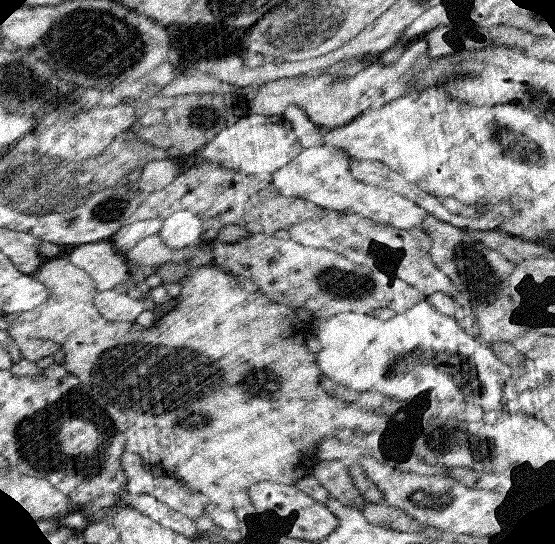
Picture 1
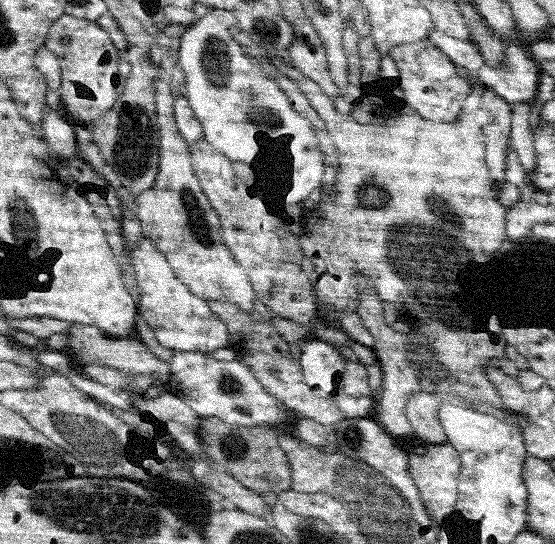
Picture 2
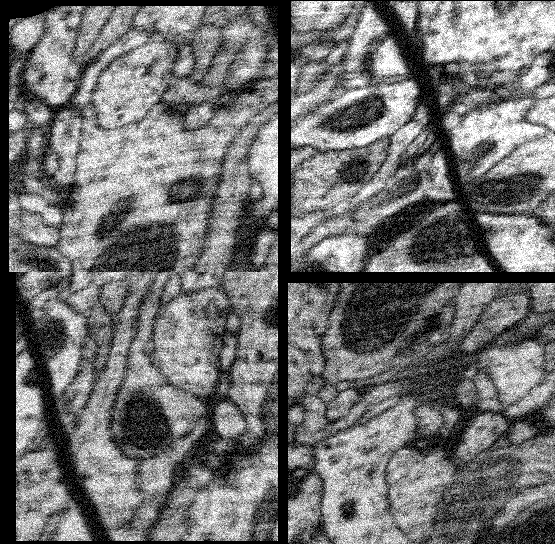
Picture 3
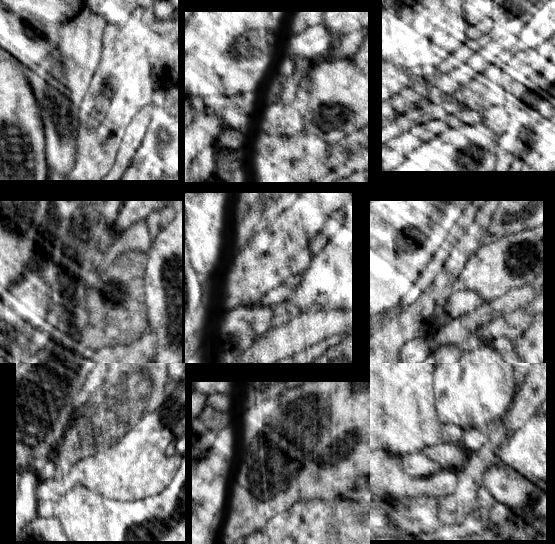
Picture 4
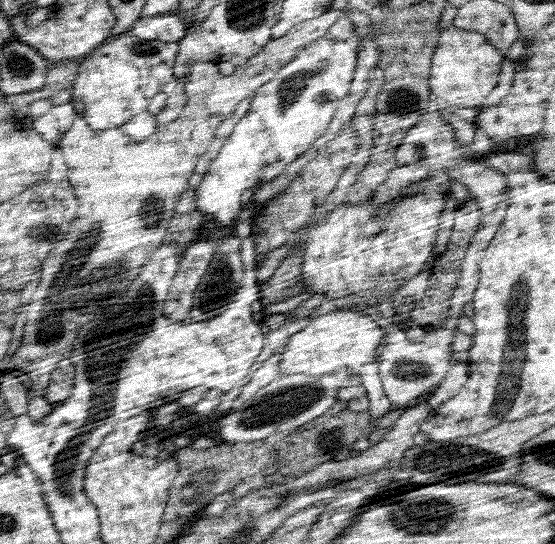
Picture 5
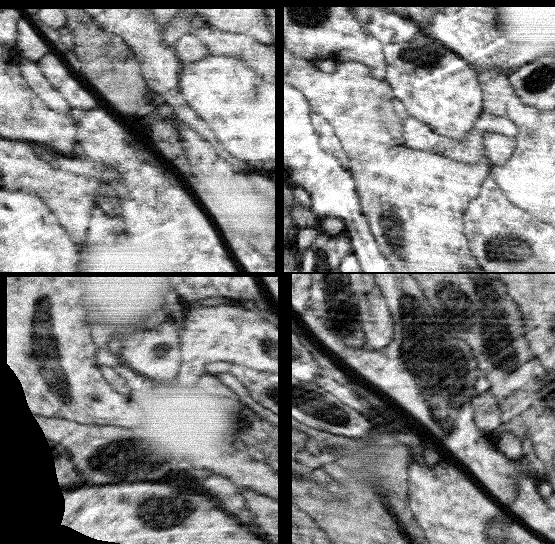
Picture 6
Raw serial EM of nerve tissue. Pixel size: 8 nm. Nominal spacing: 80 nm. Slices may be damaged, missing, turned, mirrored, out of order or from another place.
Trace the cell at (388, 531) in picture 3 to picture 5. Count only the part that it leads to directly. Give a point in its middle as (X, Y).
(131, 360)

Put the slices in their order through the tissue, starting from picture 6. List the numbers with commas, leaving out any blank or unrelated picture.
6, 5, 4, 3, 2, 1

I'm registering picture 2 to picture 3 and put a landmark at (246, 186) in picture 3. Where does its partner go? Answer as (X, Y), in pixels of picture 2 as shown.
(324, 195)

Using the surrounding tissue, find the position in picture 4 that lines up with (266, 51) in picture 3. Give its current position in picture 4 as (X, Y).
(474, 291)

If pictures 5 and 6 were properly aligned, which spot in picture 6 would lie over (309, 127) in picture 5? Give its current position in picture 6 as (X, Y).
(239, 144)

